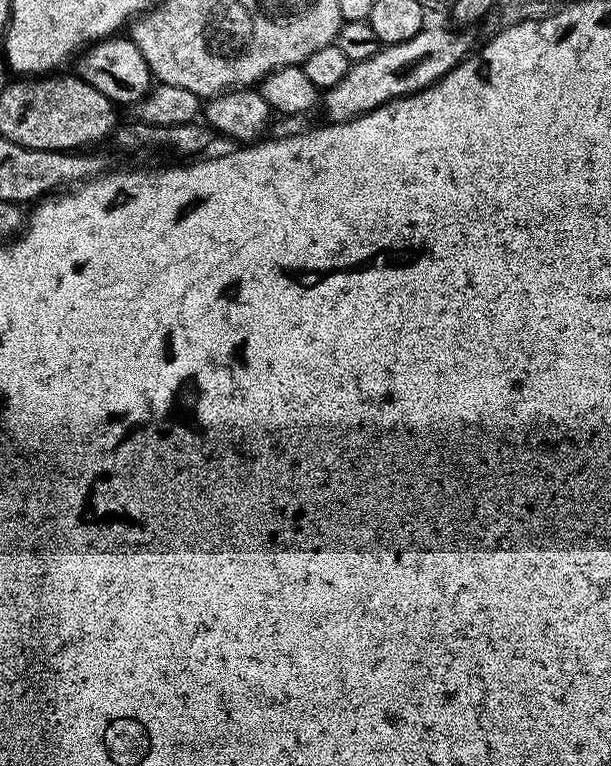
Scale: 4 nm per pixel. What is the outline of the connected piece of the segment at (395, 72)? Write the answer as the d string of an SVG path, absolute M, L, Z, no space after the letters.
M425 26L414 38L406 38L406 42L394 42L381 46L376 53L371 54L370 58L362 58L349 63L346 78L338 82L335 86L323 89L322 109L329 124L345 124L378 106L382 106L391 100L397 100L403 96L412 96L415 92L421 92L437 84L439 80L450 70L454 70L460 65L461 60L469 55L477 47L475 31L472 30L453 30L448 28L432 28Z

